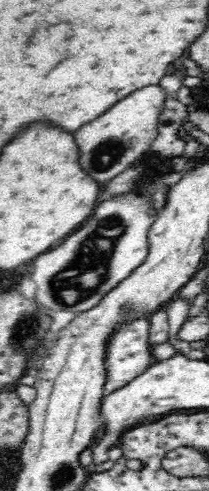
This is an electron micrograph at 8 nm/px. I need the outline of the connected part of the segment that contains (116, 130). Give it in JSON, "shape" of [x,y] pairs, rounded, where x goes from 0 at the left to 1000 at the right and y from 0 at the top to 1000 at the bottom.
{"shape":[[[766,171],[670,179],[565,204],[545,220],[364,265],[364,289],[392,305],[392,338],[469,367],[536,367],[574,350],[670,328],[756,281],[756,240],[794,222],[799,187]]]}

